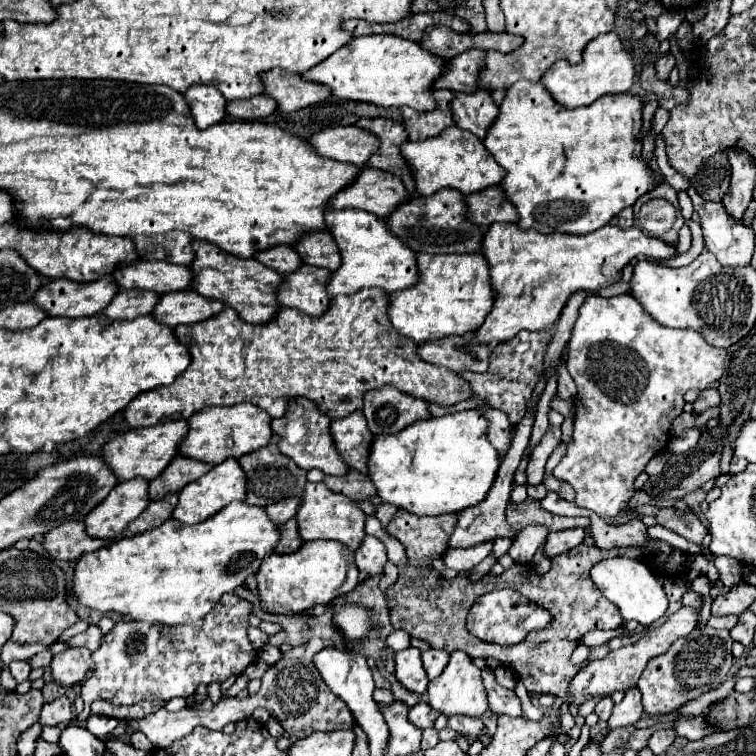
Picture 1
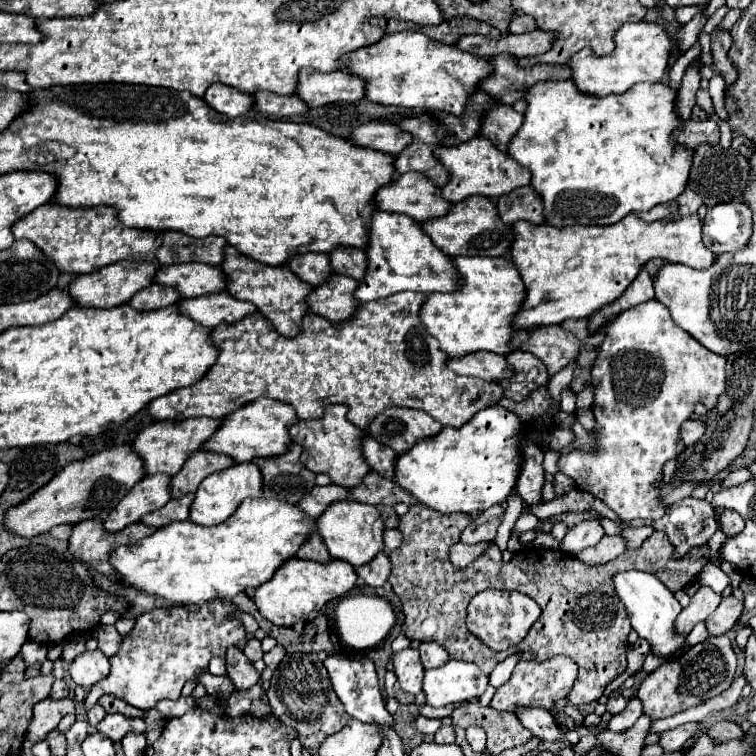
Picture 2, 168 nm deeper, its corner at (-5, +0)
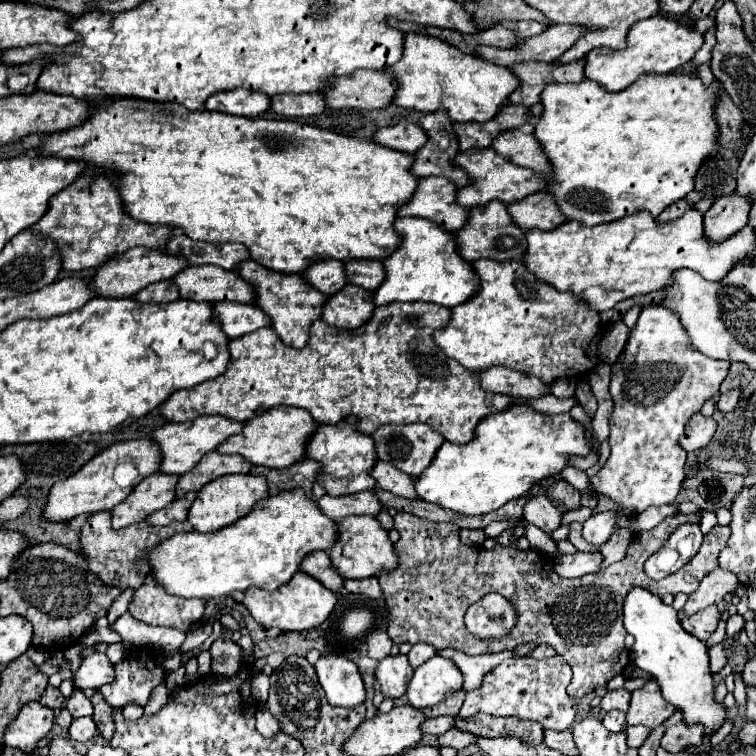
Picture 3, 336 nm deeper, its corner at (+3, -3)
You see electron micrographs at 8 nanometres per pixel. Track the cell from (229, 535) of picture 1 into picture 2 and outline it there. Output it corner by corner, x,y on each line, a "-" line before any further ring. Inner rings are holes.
247,499
227,521
217,527
199,527
193,521
171,523
157,529
151,537
139,543
121,545
113,553
111,563
121,573
125,585
175,603
203,603
211,599
227,601
247,587
267,583
287,559
297,555
299,547
309,539
313,531
317,531
317,521
307,517
297,505
289,505
283,499

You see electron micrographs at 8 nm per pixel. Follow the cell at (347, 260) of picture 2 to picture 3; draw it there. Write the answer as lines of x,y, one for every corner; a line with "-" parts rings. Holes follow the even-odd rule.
349,260
345,262
347,280
365,290
375,290
383,282
383,264
379,260

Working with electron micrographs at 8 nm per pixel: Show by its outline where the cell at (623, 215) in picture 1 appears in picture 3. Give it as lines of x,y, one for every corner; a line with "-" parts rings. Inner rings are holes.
679,200
679,202
667,206
655,220
657,220
657,222
669,222
669,220
673,220
673,218
679,218
679,216
681,216
683,212
687,212
691,206
693,206
693,204
689,204
689,202
685,202
685,200

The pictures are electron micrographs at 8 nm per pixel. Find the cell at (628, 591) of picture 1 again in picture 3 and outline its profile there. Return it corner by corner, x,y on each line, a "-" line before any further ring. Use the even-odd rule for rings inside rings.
633,586
623,606
625,630
635,638
635,644
631,648
631,662
659,682
663,697
683,712
687,724
699,722
705,726
705,734
715,732
723,724
725,706
713,700
713,680
709,670
707,646
685,632
679,624
677,610
673,606
667,606
657,594
649,592
647,588

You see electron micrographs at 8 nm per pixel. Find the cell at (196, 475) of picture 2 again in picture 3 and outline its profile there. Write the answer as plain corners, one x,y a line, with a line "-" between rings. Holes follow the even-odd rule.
209,452
207,456
203,456
203,460
199,460
199,464
195,464
195,468
191,472
179,476
175,496
183,498
187,492
197,492
207,482
211,482
219,476
237,474
237,472
245,474
245,472
249,472
249,468
251,468
251,464
237,454
225,456
219,452

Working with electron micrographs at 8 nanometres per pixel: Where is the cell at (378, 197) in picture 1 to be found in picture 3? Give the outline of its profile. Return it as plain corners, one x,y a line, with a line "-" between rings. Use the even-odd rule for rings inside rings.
443,176
419,178
415,194
405,202
397,216
419,216
453,232
467,220
467,210
455,202
455,186

